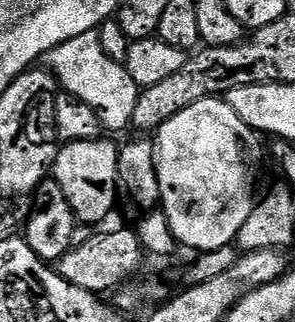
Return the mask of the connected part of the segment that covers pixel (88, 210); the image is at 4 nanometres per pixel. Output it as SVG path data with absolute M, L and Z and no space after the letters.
M106 140L65 142L58 150L52 170L53 180L61 186L77 220L91 227L97 226L97 221L104 220L113 211L118 201L118 189L120 193L119 146Z

